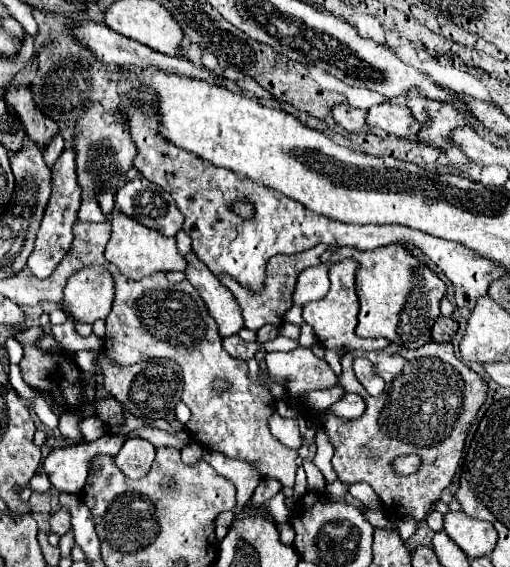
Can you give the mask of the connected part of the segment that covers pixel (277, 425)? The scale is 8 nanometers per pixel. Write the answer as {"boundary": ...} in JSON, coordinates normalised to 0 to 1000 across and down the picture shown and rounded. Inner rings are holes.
{"boundary":[[[545,728],[529,735],[529,760],[553,778],[553,785],[584,795],[592,788],[592,767],[584,760],[584,743],[576,739],[553,739]],[[576,746],[576,750],[573,750]]]}

